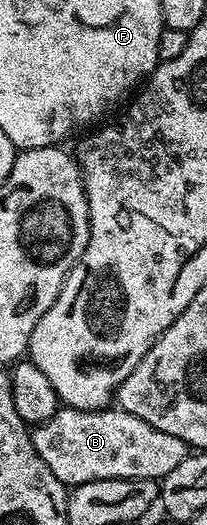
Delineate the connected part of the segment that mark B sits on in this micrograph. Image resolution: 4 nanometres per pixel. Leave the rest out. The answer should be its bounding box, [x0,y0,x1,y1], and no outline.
[32,406,188,486]

